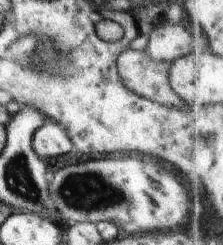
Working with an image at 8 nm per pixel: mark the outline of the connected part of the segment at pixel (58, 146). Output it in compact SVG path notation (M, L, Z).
M47 119L32 136L32 148L40 158L56 158L68 154L73 144L60 124Z

